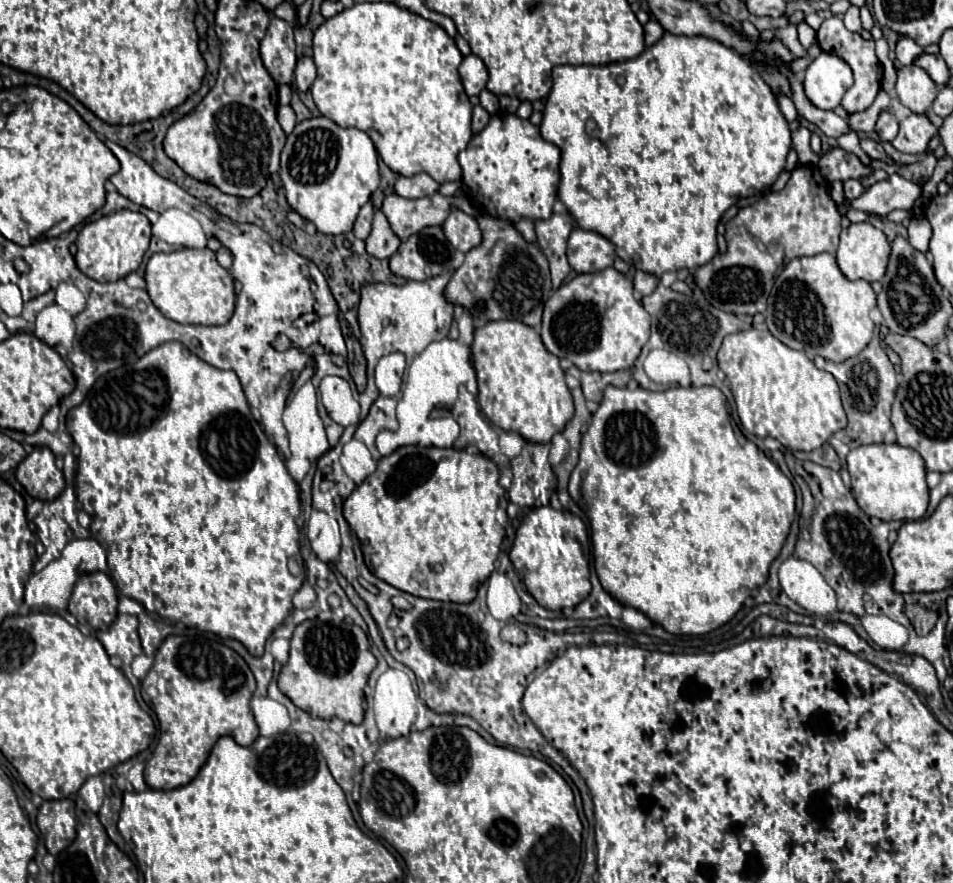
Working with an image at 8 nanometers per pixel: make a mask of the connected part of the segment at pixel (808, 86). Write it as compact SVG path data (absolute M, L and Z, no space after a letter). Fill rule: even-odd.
M821 53L807 69L803 89L807 99L819 109L835 109L841 105L845 91L851 87L851 67L837 55Z

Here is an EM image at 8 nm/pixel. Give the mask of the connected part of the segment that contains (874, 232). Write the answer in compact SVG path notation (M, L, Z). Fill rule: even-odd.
M869 221L849 225L841 231L837 265L847 279L865 279L869 283L883 279L891 245L887 235Z

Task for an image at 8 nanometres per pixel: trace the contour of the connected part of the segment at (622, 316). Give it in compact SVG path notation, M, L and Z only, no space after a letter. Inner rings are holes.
M613 267L577 275L545 303L541 339L549 353L573 361L581 371L631 369L649 339L651 317L633 295L633 279Z

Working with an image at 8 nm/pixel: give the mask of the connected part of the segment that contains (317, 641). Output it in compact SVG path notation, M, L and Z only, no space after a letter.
M311 619L303 621L297 625L293 637L291 637L291 651L289 651L289 661L283 665L279 673L279 689L295 703L295 707L303 709L311 717L319 719L333 719L339 717L345 723L355 723L359 725L363 721L363 687L367 685L369 673L377 667L375 655L371 653L369 639L361 627L355 623L327 623L321 619Z

